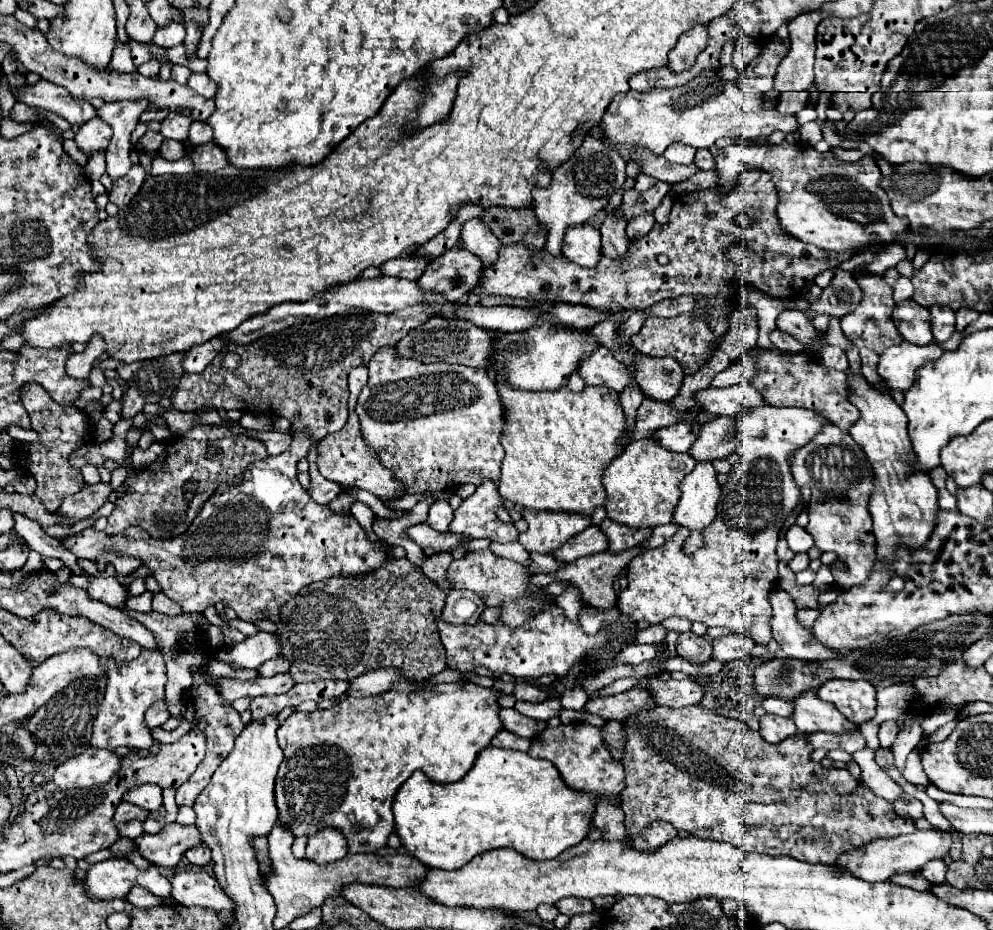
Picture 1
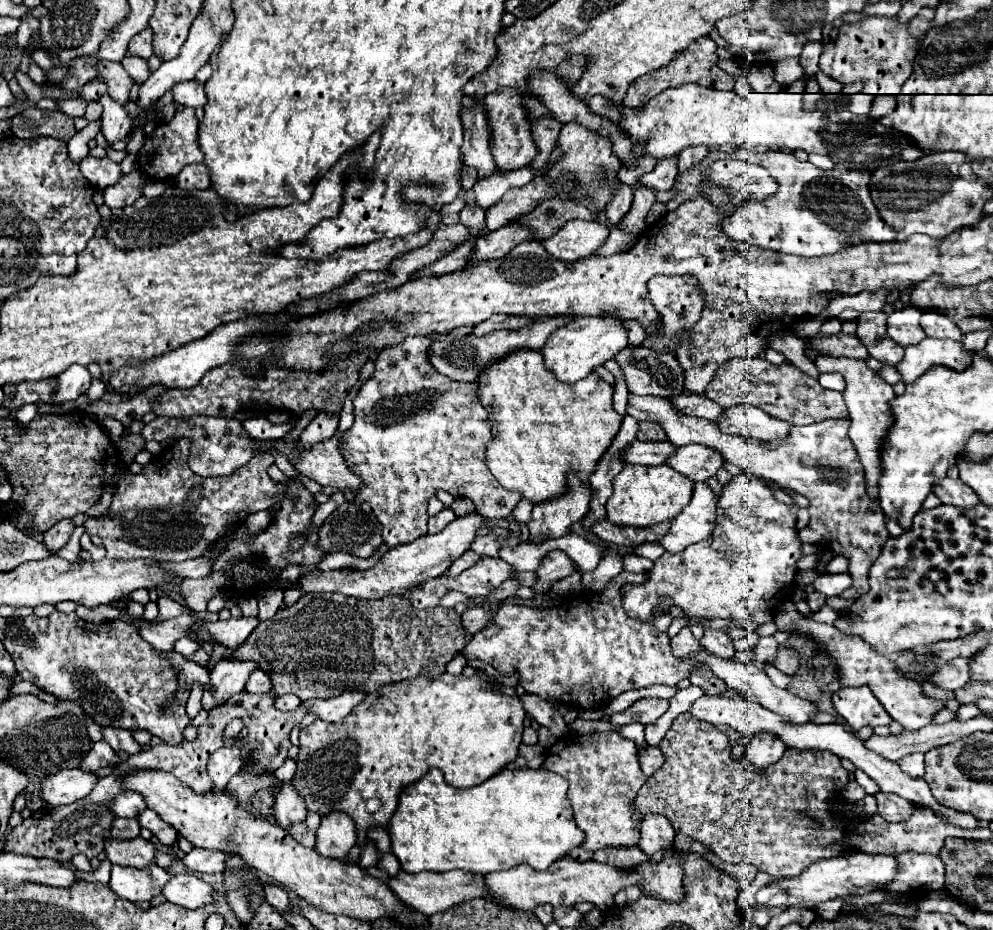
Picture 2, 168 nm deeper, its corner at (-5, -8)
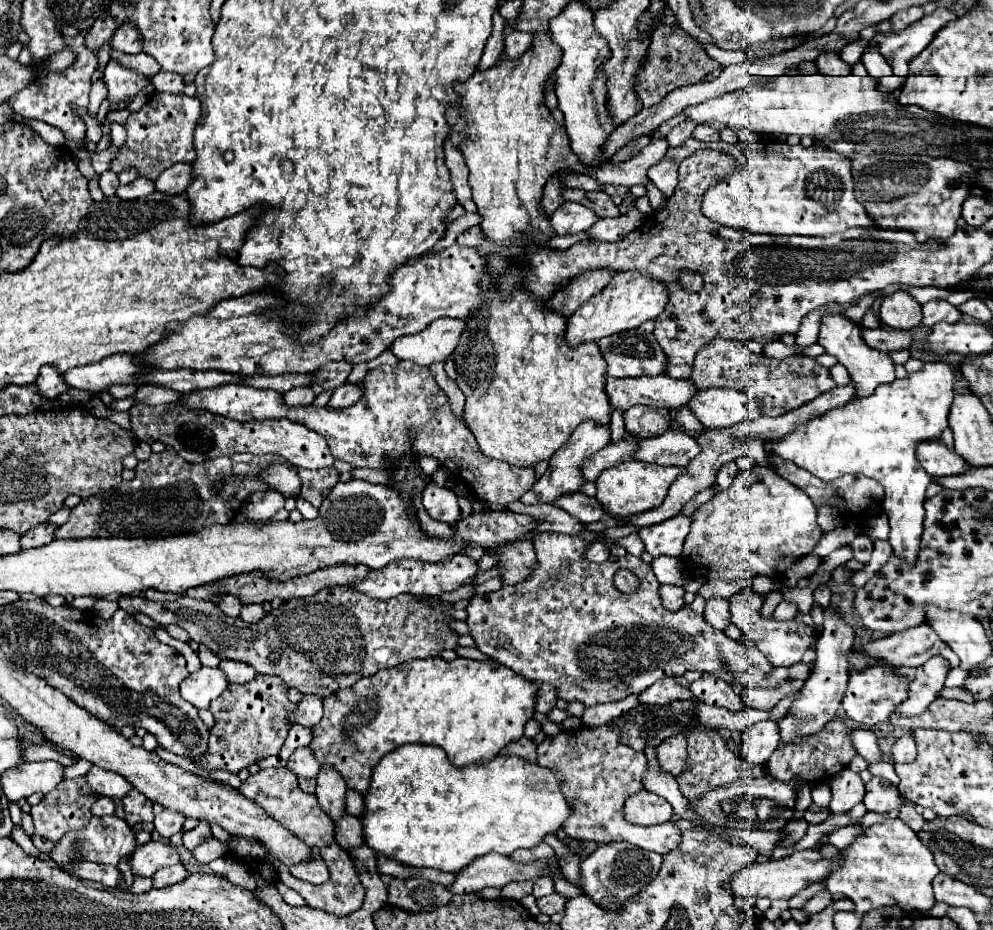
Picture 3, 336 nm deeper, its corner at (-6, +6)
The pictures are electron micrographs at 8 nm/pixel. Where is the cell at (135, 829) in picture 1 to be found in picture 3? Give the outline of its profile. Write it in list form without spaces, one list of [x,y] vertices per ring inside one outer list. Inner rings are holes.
[[[101,796],[97,804],[93,804],[93,814],[95,816],[107,816],[107,814],[115,814],[115,802],[111,798],[105,798]]]

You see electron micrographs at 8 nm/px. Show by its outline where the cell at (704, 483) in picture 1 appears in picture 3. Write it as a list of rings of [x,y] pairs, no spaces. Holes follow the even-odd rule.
[[[679,512],[677,516],[661,522],[661,524],[653,524],[647,528],[639,528],[639,538],[645,544],[645,550],[655,558],[659,554],[665,556],[677,556],[681,554],[681,546],[683,540],[689,534],[689,524],[691,524],[693,516],[685,516],[683,512]]]

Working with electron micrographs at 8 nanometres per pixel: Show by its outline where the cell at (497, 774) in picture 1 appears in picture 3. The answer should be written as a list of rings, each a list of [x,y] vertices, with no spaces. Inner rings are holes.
[[[409,744],[389,752],[375,768],[371,776],[371,788],[363,796],[365,816],[363,832],[365,844],[375,852],[383,852],[407,866],[437,868],[443,872],[457,872],[465,868],[473,858],[489,852],[509,856],[517,848],[535,848],[547,834],[555,834],[563,828],[565,820],[573,814],[569,800],[561,792],[563,782],[555,770],[531,764],[519,756],[497,756],[483,766],[457,768],[449,762],[447,754],[439,746]]]

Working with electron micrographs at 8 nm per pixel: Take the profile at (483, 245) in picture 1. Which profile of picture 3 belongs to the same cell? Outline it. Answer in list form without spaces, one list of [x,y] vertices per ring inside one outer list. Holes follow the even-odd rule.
[[[447,140],[447,144],[445,144],[445,162],[451,172],[451,180],[453,180],[453,188],[455,188],[459,204],[475,206],[475,202],[471,198],[471,188],[469,188],[469,168],[465,164],[463,154],[453,148],[451,140]]]

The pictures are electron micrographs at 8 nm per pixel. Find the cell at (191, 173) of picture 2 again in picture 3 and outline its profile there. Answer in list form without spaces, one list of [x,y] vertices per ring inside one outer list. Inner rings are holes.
[[[181,162],[181,164],[173,164],[169,170],[165,170],[155,180],[155,188],[165,194],[181,194],[187,190],[191,180],[193,180],[193,166],[189,162]]]

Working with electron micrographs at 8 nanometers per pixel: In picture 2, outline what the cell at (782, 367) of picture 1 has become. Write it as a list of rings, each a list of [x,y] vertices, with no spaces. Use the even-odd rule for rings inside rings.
[[[732,358],[716,370],[716,376],[706,388],[706,398],[714,400],[722,408],[736,404],[752,404],[762,408],[766,414],[784,420],[792,426],[816,424],[828,418],[848,418],[848,410],[844,406],[842,394],[834,390],[826,390],[818,384],[816,378],[800,372],[792,364],[784,364],[774,368],[764,358]]]

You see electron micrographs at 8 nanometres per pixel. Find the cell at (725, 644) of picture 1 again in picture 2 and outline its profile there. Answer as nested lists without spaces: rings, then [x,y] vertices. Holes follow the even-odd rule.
[[[706,628],[704,636],[702,636],[702,646],[716,654],[716,656],[724,656],[724,658],[734,658],[736,650],[732,646],[732,640],[728,638],[728,634],[724,634],[722,630],[714,630],[714,628]]]

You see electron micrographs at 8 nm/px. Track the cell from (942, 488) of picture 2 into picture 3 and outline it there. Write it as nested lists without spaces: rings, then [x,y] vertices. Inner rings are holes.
[[[927,442],[925,446],[921,446],[917,458],[933,480],[941,480],[947,476],[959,476],[967,470],[965,462],[957,458],[955,450],[947,450],[943,442]]]

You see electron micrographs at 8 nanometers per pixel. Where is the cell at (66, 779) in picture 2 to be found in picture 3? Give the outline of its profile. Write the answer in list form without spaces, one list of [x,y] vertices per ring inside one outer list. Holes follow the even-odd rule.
[[[53,760],[45,762],[25,762],[17,770],[7,770],[1,776],[1,786],[5,790],[5,796],[11,802],[17,802],[19,798],[27,798],[35,792],[51,792],[57,788],[59,782],[65,780],[63,774],[65,766]]]

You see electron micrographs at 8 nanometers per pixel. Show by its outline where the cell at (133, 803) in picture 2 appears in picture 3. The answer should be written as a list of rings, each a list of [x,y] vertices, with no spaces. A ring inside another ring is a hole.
[[[93,766],[87,772],[87,778],[89,778],[89,784],[93,786],[93,790],[99,796],[109,796],[109,798],[123,800],[133,790],[133,786],[123,776],[119,776],[115,772],[109,772],[109,770],[101,770],[97,766]]]

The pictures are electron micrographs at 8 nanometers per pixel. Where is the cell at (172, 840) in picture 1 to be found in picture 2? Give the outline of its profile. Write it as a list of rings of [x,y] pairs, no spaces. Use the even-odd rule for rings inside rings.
[[[140,836],[132,838],[132,840],[108,838],[108,840],[104,840],[104,852],[111,864],[146,868],[146,866],[154,864],[156,844],[152,840],[144,840]]]

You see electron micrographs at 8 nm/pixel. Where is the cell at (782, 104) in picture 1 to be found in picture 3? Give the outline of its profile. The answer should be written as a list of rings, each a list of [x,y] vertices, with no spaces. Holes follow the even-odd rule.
[[[821,54],[815,66],[819,74],[827,74],[827,76],[845,76],[851,72],[851,66],[845,64],[839,54]]]

